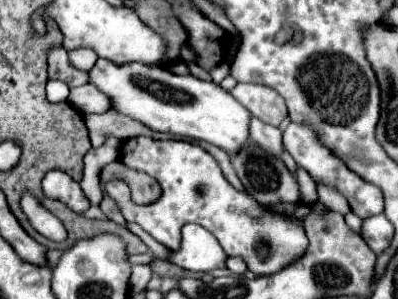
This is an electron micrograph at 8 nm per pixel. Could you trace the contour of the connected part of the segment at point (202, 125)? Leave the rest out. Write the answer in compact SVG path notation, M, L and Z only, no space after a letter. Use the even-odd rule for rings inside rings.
M97 59L89 71L89 83L111 97L111 109L129 115L155 131L171 131L175 135L201 139L235 155L249 143L251 113L241 107L235 97L215 85L189 75L175 75L163 67L155 69L143 63L113 65L107 59Z

